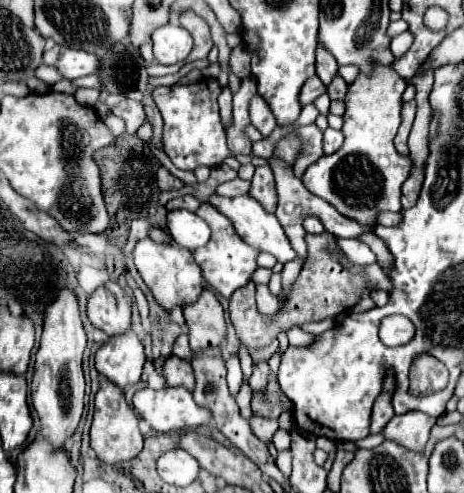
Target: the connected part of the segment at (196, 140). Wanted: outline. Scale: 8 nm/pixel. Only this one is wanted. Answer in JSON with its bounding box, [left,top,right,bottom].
[153,79,229,171]

